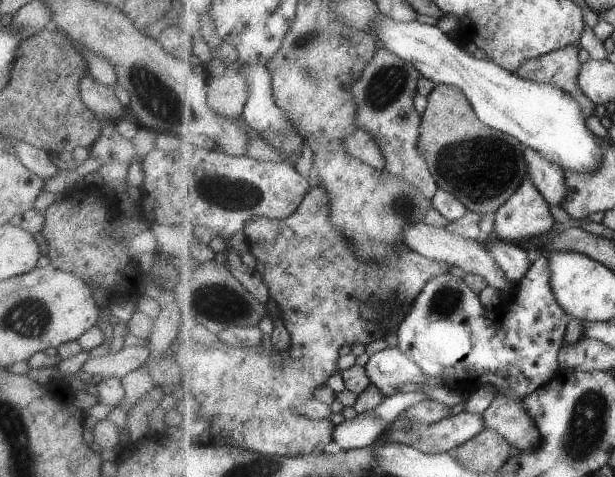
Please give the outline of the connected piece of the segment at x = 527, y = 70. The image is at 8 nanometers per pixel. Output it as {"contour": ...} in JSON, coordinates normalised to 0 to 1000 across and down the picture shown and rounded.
{"contour":[[[943,92],[920,96],[878,122],[854,128],[839,155],[857,168],[914,184],[940,210],[951,239],[958,245],[966,241],[969,220],[946,191],[941,176],[941,153],[948,134],[943,115],[940,115],[943,101],[946,101]]]}

